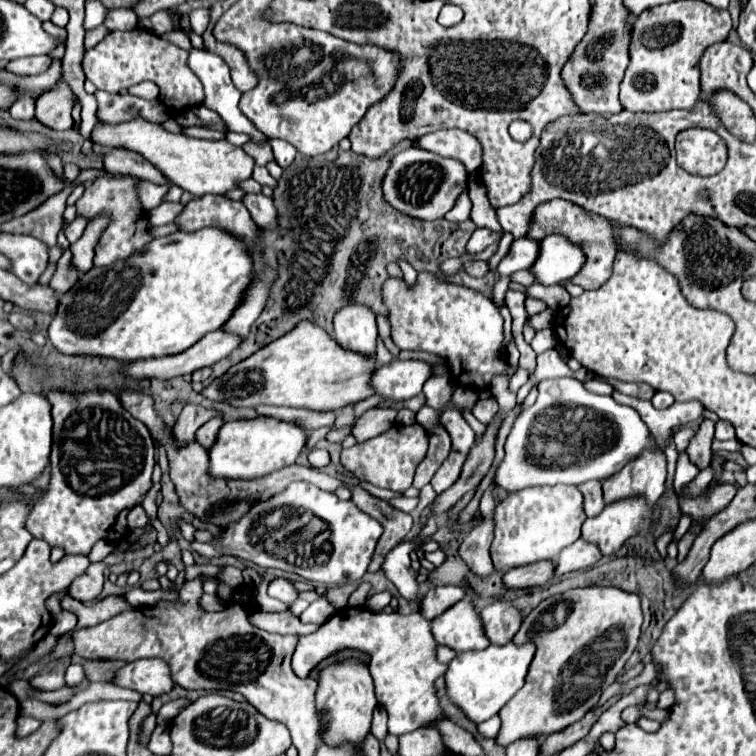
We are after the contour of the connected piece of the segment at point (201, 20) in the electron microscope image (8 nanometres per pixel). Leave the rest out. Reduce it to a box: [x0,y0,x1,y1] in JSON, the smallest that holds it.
[190,9,210,35]

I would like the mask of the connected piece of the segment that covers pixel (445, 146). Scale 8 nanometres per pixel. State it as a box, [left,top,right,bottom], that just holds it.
[414,129,482,175]

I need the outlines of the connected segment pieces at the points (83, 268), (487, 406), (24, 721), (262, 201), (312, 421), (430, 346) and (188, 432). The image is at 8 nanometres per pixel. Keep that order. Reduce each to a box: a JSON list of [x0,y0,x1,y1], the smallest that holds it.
[[70,213,108,273],[472,399,498,425],[16,715,42,737],[242,193,276,229],[255,405,336,431],[382,271,516,391],[172,405,216,445]]

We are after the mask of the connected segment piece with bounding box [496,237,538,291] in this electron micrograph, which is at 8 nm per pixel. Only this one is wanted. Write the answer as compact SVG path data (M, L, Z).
M522 237L520 241L512 241L508 253L498 263L500 281L496 283L496 289L498 289L498 285L504 285L504 289L498 289L498 291L506 291L508 277L514 271L528 269L534 263L536 255L538 255L538 241L532 241L532 239L526 239L526 237Z

